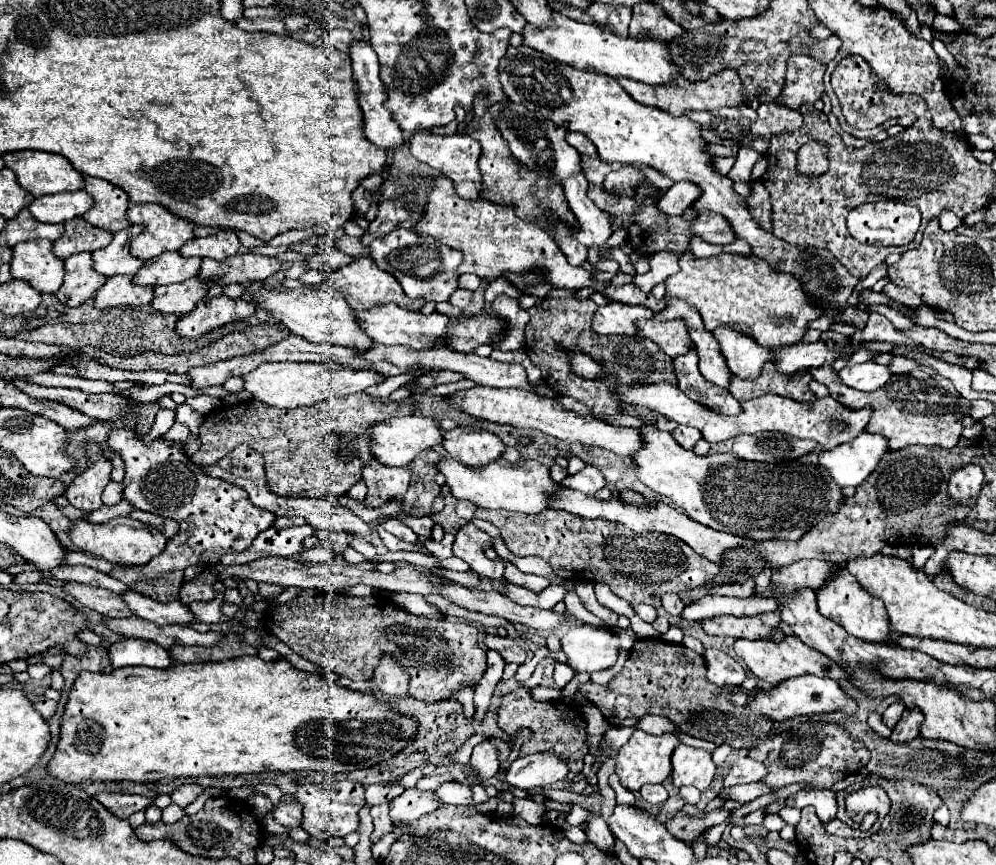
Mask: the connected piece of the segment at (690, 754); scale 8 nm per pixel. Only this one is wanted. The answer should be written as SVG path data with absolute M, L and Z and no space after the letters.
M679 743L673 751L673 783L677 787L693 785L699 791L705 791L715 775L715 763L711 753L705 749L695 749Z

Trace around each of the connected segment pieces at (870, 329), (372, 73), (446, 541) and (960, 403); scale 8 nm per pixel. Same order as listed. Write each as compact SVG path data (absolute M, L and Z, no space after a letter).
M869 311L869 321L867 321L865 329L855 331L855 335L853 335L851 339L855 339L857 345L863 343L865 339L869 339L869 341L887 341L887 343L897 343L899 347L907 347L907 345L911 345L911 341L907 341L903 333L895 331L895 327L893 327L893 325L891 325L883 315L875 313L875 311Z
M353 41L351 45L351 61L353 61L353 77L359 83L359 91L357 91L357 99L359 99L359 107L363 109L365 115L365 137L377 145L379 149L385 151L397 151L403 145L403 131L401 127L393 121L391 113L385 109L385 85L379 79L379 61L377 55L373 51L373 47L367 41Z
M445 533L443 539L440 542L426 539L423 541L424 547L435 557L443 560L453 556L452 545L455 536L451 533Z
M825 365L821 369L811 371L813 379L823 383L829 389L829 395L839 401L841 405L847 405L849 409L863 409L871 407L871 421L867 425L869 433L877 433L889 441L889 449L897 451L909 445L939 445L945 449L951 449L957 445L957 439L963 431L963 415L969 411L969 401L963 399L959 393L945 393L941 389L941 375L929 377L921 371L913 375L893 375L889 379L889 385L885 389L877 389L873 393L861 393L857 389L851 389L843 385L837 379L837 373Z

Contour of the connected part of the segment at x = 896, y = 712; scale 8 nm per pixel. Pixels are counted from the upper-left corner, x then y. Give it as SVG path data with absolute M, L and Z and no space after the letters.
M893 703L893 705L889 705L887 709L885 709L885 713L883 713L883 723L889 727L889 729L893 729L893 725L901 719L901 713L905 711L905 705L901 705L901 703Z

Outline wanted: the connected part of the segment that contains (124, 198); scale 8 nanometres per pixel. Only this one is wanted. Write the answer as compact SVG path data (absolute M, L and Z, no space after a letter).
M85 177L85 191L93 197L93 207L83 215L83 219L97 227L105 229L109 233L117 233L121 229L129 227L129 221L125 219L125 211L129 207L129 195L109 185L109 181L101 181L97 177Z

